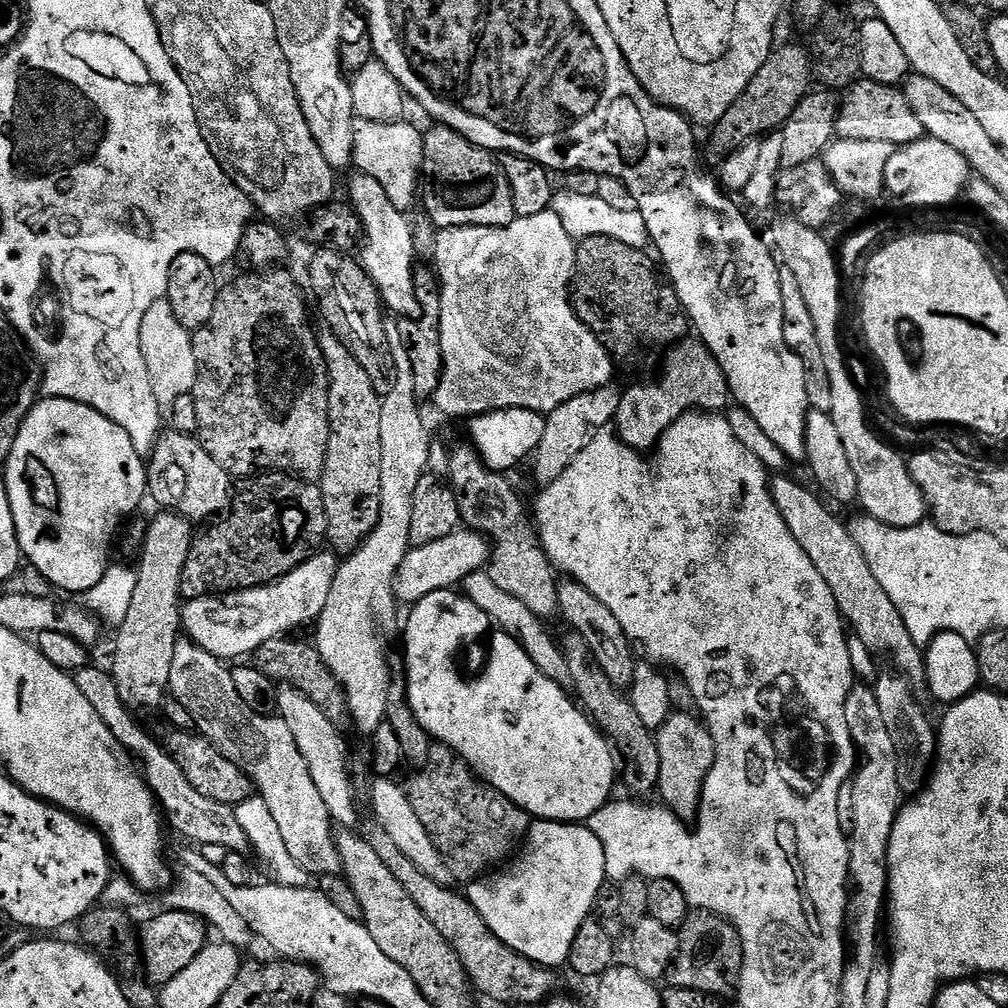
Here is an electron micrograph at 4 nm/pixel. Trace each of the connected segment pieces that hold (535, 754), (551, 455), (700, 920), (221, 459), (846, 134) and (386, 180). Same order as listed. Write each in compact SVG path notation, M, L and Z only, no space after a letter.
M445 590L442 592L435 592L434 594L430 594L426 598L422 598L418 603L411 605L410 611L412 612L408 616L408 625L404 628L404 660L408 663L408 680L406 680L407 687L407 698L408 705L414 710L414 714L418 718L418 722L424 729L428 731L428 735L432 737L433 741L445 744L448 748L453 748L454 751L457 752L459 759L463 761L463 763L467 764L469 768L472 769L473 772L476 773L479 779L483 780L484 783L491 786L494 790L498 790L502 794L506 794L506 798L510 798L510 802L514 802L519 806L519 808L523 808L525 812L528 813L529 817L535 818L537 820L562 820L565 822L587 822L588 819L591 818L593 814L595 814L602 805L609 803L613 799L614 793L612 793L612 787L615 784L618 784L618 756L612 747L611 740L608 739L607 736L604 735L603 732L600 731L599 728L596 727L595 724L592 723L587 712L584 711L583 708L580 707L579 703L571 695L568 696L563 687L561 685L556 684L550 678L546 678L542 674L542 670L538 670L538 666L534 666L534 662L530 662L530 658L526 654L526 650L522 650L522 646L515 640L510 634L506 634L505 632L501 632L499 627L494 623L491 616L487 616L485 612L482 610L478 610L478 606L474 606L474 602L470 602L468 597L461 594L456 590Z
M616 386L590 390L586 394L578 394L578 398L570 398L570 402L562 402L558 410L547 413L544 416L544 429L542 430L542 442L538 442L534 453L536 460L536 480L540 488L550 486L590 446L590 442L605 431L615 421L620 405L621 389Z
M692 910L688 920L678 929L680 953L672 963L666 980L671 986L686 986L690 990L702 990L711 996L727 998L740 986L742 974L742 941L731 920L713 912Z
M264 270L259 274L240 274L244 276L238 277L233 284L228 284L225 288L223 285L216 293L214 314L210 314L210 322L206 322L206 326L195 329L192 345L198 366L198 378L194 382L191 396L194 398L195 408L198 409L196 432L200 445L207 450L210 458L214 458L214 462L218 462L218 466L225 468L233 477L248 475L251 477L253 474L264 474L271 470L291 474L308 482L316 482L324 472L326 446L330 438L328 367L320 349L317 329L312 329L312 324L308 321L308 304L304 301L304 292L296 285L295 278L284 271L288 270Z
M861 78L843 93L836 119L836 136L854 142L890 142L893 146L903 146L918 142L926 133L899 87Z
M357 119L352 147L355 167L370 174L370 178L375 178L382 185L382 190L386 190L390 202L405 210L411 209L410 206L415 200L417 203L424 166L424 132L408 123L387 124Z

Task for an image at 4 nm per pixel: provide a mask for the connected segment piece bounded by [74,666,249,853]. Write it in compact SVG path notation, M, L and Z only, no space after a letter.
M89 666L75 673L74 679L78 690L82 690L82 694L86 694L86 702L90 702L90 706L94 706L94 710L98 710L98 718L102 718L102 722L106 722L110 734L114 734L116 741L132 755L144 781L156 795L156 802L160 805L167 823L169 820L188 839L185 841L196 846L221 844L230 852L247 853L249 851L246 833L242 831L242 826L238 826L235 807L222 802L214 802L211 798L198 794L198 790L194 790L194 786L190 786L190 782L186 782L186 774L182 774L182 770L178 770L178 762L174 762L174 758L163 748L161 741L157 737L155 740L146 729L136 725L136 720L132 717L135 715L122 702L120 691L114 682L111 671L104 669L103 672L100 668Z

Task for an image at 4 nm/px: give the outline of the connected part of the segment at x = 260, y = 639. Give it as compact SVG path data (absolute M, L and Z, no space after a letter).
M321 550L275 584L263 584L261 588L239 588L236 592L189 600L182 608L183 631L192 643L225 662L232 662L235 656L251 657L266 642L287 637L295 633L292 632L295 628L300 628L303 624L311 625L319 618L322 606L326 606L326 598L330 598L330 586L336 577L337 567L337 557L331 551Z

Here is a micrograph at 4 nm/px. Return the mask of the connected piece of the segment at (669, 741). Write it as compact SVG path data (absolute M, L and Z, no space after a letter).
M673 711L668 721L655 733L660 755L658 796L664 799L661 800L663 807L670 809L679 820L685 822L697 819L704 783L708 776L713 775L718 764L716 738L709 732L707 723L699 719L696 721L696 718L686 712Z

